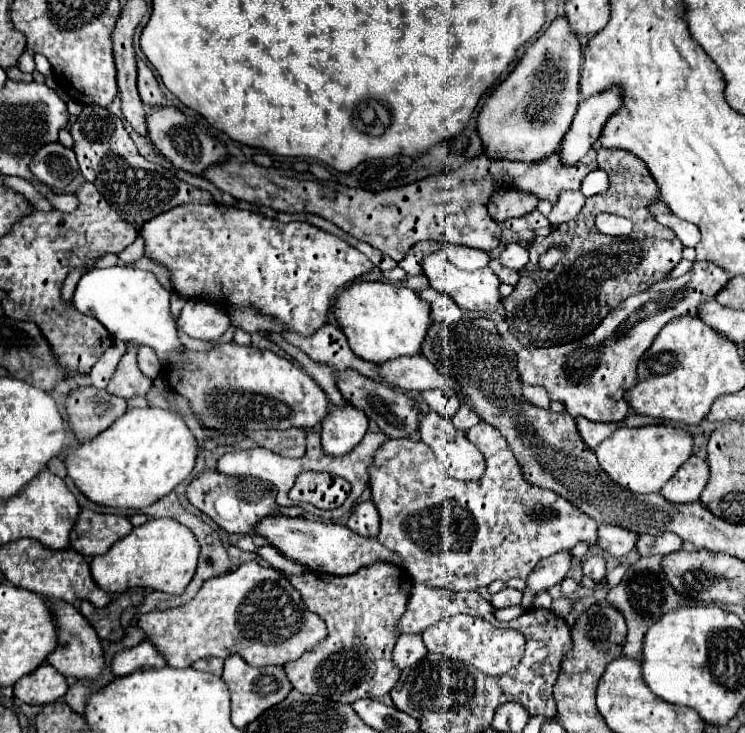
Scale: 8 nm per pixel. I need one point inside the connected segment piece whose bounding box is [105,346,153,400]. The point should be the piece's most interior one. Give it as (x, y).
(128, 381)

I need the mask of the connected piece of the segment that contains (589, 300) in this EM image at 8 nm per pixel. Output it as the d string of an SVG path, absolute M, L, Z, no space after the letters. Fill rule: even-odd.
M601 148L597 152L597 160L599 160L599 168L609 174L609 182L611 182L609 190L603 194L591 196L587 200L587 206L583 206L583 214L579 214L579 218L553 228L547 236L537 236L529 244L529 262L525 268L519 270L521 280L515 286L515 290L511 292L511 296L503 300L509 330L527 348L549 348L549 346L567 344L577 338L583 338L585 334L595 330L595 326L599 326L599 322L607 316L609 310L619 306L625 298L639 294L639 292L651 288L655 282L663 280L675 268L675 264L681 260L683 244L679 242L679 238L675 236L673 230L659 224L649 212L651 202L655 202L659 198L659 188L655 184L655 178L651 176L649 168L645 166L645 162L641 158L637 158L635 154L629 154L627 150L621 150L621 148L609 148L609 150ZM603 200L615 200L613 212L629 218L633 222L631 234L627 234L623 238L613 238L613 236L601 234L595 228L595 216L599 214L599 210L603 210ZM551 248L561 248L563 258L551 270L537 268L539 258Z

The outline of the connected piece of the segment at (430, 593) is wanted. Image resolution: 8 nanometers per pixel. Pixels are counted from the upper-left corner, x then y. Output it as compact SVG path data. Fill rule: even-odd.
M413 580L413 588L411 588L411 594L409 594L409 600L407 600L407 610L405 614L399 618L399 624L397 624L397 632L399 636L403 634L417 634L422 633L432 626L443 620L443 618L449 618L449 616L455 616L459 612L465 612L465 610L475 610L475 616L479 618L485 618L487 622L495 622L495 616L493 616L493 606L481 596L481 594L475 594L475 592L451 592L451 590L443 590L443 588L433 588L433 586L427 586L423 582L417 582Z

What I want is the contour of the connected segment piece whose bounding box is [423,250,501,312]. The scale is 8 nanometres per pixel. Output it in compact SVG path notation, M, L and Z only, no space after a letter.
M435 252L423 258L423 272L429 278L431 288L435 288L437 292L443 292L447 296L451 296L459 308L463 310L473 310L473 312L495 312L501 306L501 294L499 294L499 278L489 270L489 268L479 268L473 272L465 272L455 268L449 258L445 256L445 252Z

